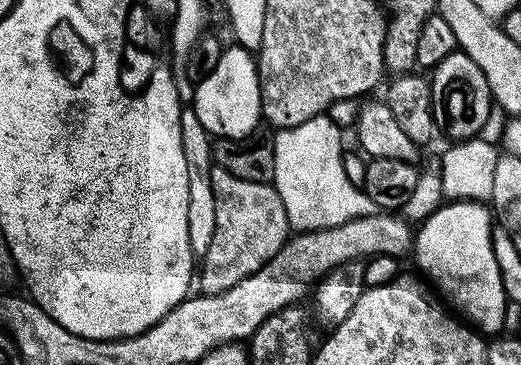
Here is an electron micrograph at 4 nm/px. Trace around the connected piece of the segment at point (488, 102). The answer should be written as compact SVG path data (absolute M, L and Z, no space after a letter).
M457 52L446 56L436 66L431 67L430 81L432 83L432 111L436 117L436 124L441 135L445 134L453 143L462 143L468 139L477 137L482 132L482 126L486 124L493 108L490 84L486 84L486 76L482 76L482 68L470 60L463 52Z

